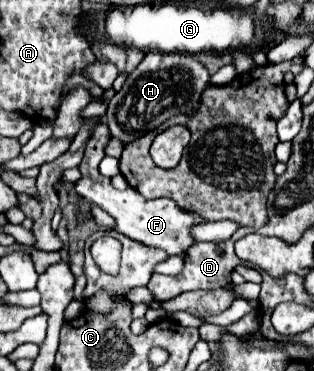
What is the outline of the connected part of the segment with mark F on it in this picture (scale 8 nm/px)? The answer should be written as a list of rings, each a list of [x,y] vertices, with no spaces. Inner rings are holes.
[[[104,122],[98,124],[94,128],[92,138],[86,144],[86,150],[84,150],[84,158],[82,158],[82,164],[80,164],[82,178],[74,184],[76,194],[80,194],[82,198],[90,200],[92,204],[104,208],[116,220],[116,230],[120,234],[128,236],[130,240],[136,240],[136,242],[140,242],[144,246],[160,248],[160,250],[168,252],[168,256],[180,256],[180,254],[184,254],[196,242],[194,236],[192,236],[192,226],[204,224],[206,220],[200,220],[200,216],[196,216],[194,212],[188,212],[188,210],[180,208],[170,198],[158,198],[158,200],[146,202],[134,188],[116,190],[110,184],[110,178],[106,178],[106,176],[102,176],[98,172],[98,164],[104,158],[104,146],[108,144],[108,138],[110,138],[110,132],[108,132],[106,124]]]

